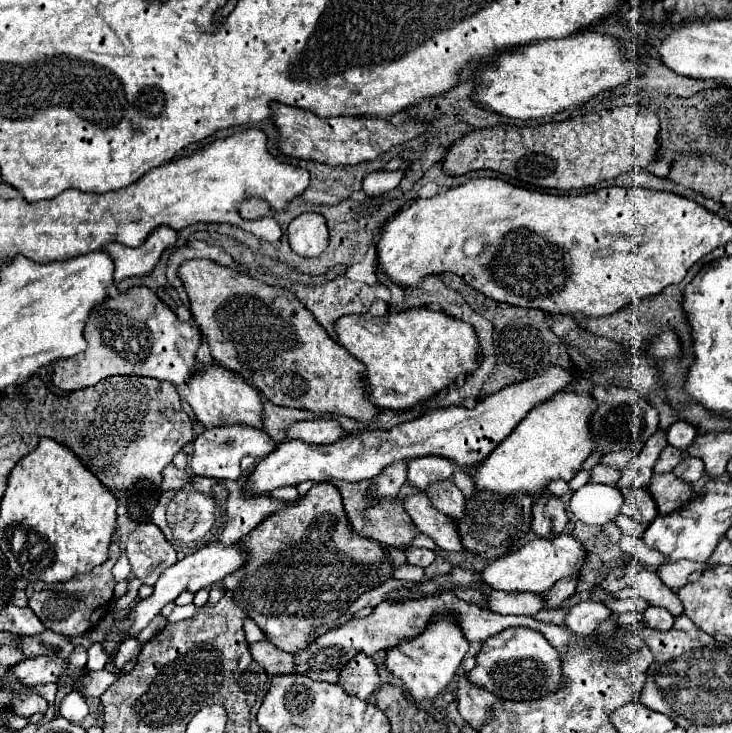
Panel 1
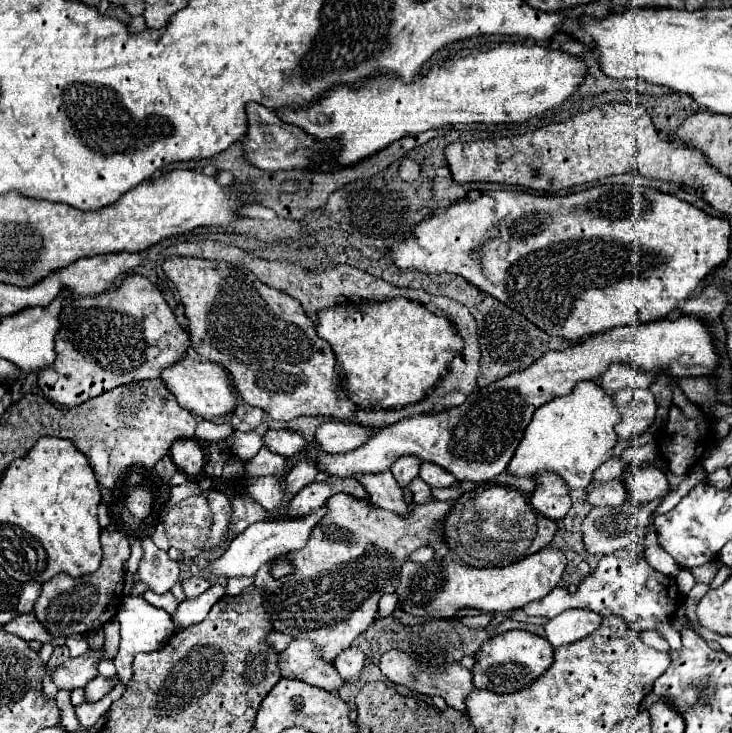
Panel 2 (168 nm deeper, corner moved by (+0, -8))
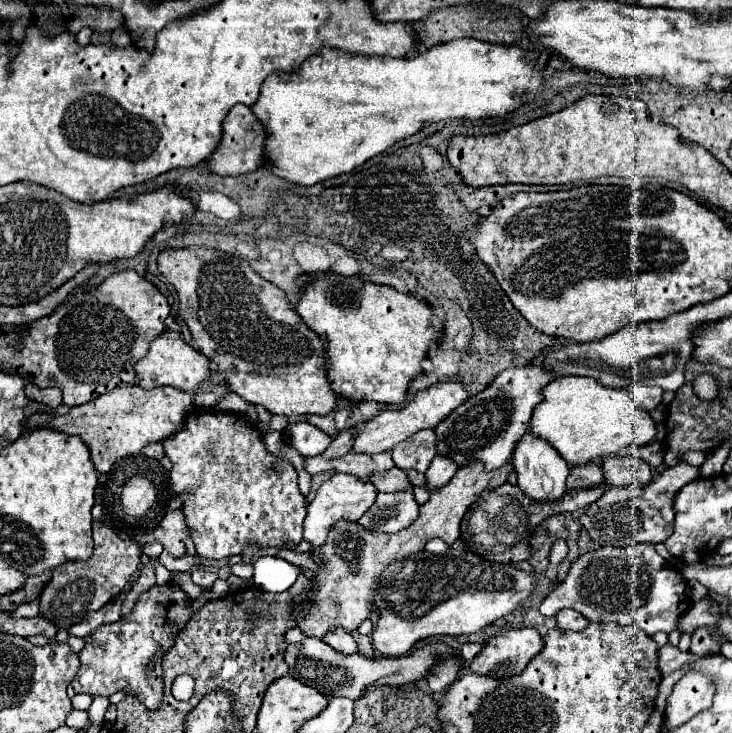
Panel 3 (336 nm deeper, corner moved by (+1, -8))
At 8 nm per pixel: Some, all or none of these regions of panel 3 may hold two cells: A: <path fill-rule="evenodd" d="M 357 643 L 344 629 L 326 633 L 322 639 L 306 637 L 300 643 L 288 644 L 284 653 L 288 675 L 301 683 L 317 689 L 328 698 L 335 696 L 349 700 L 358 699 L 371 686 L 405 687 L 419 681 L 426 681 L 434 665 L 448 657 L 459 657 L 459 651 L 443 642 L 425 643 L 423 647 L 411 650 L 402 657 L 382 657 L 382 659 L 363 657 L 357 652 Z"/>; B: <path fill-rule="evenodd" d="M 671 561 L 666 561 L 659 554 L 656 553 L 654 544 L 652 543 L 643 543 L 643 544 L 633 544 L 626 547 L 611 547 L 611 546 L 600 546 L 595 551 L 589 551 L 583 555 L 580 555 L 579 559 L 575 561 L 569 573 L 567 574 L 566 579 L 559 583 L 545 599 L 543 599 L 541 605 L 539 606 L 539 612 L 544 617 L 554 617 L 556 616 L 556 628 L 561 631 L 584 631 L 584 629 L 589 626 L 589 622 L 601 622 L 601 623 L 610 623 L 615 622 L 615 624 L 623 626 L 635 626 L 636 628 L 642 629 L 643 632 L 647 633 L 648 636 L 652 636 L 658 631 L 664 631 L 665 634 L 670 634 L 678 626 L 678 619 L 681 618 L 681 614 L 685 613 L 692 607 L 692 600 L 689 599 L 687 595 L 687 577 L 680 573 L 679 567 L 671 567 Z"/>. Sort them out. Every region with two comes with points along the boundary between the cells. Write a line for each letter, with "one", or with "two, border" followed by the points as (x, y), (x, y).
A: two, border (322, 641), (338, 652), (344, 654), (357, 653)
B: two, border (556, 616), (563, 608), (568, 607), (577, 610), (589, 621)

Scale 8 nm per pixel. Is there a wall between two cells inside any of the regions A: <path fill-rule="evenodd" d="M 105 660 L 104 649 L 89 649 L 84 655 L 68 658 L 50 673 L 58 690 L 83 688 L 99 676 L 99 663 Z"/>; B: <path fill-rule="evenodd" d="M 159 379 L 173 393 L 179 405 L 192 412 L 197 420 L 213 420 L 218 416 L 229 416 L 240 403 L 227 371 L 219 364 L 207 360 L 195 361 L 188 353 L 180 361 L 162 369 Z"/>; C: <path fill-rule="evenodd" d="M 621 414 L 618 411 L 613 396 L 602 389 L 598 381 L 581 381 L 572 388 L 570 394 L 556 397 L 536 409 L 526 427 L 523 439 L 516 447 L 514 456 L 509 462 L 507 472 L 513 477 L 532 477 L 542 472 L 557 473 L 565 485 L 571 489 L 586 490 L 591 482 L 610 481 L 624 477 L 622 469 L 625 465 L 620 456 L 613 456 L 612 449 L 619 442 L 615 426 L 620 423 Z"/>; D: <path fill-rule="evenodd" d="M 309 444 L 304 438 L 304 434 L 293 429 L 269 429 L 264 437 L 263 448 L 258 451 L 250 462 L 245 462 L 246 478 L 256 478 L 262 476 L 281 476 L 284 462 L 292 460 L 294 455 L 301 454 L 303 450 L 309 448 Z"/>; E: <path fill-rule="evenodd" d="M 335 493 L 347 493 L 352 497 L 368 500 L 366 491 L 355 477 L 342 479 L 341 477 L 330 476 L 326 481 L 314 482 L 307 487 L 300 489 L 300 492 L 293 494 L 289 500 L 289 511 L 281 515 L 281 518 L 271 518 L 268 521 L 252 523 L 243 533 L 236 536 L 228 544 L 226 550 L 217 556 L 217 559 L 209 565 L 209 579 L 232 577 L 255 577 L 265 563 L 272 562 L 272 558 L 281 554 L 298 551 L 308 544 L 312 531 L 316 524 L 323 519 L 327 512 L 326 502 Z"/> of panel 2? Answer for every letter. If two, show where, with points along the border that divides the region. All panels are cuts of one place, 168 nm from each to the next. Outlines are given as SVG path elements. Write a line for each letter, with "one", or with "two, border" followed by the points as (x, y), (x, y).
A: one
B: one
C: two, border (612, 455), (593, 473), (593, 481)
D: two, border (263, 448), (269, 448), (283, 455), (288, 460)
E: two, border (325, 503), (305, 515), (281, 518)

